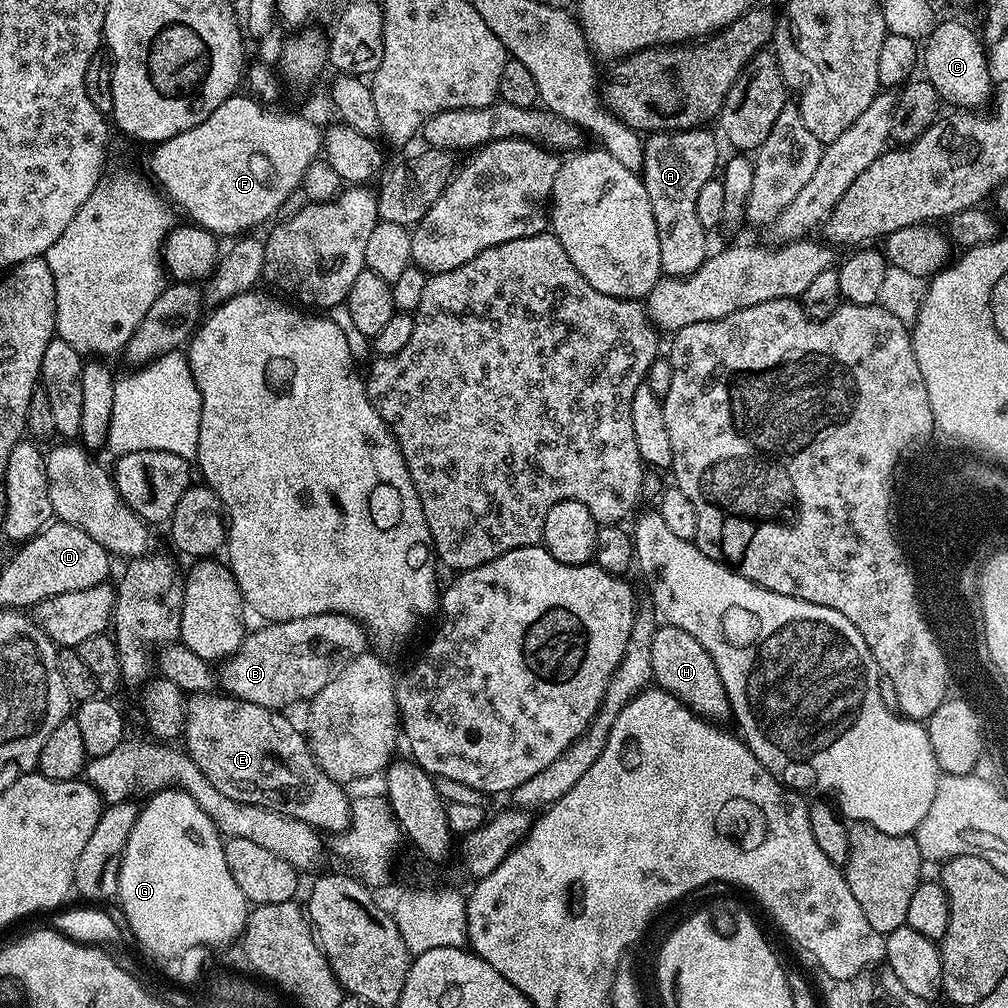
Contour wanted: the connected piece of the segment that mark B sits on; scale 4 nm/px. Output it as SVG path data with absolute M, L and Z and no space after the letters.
M341 612L268 622L260 627L264 628L249 631L240 649L219 665L218 684L229 696L273 710L287 709L287 704L299 700L311 701L345 664L370 648L364 627Z

